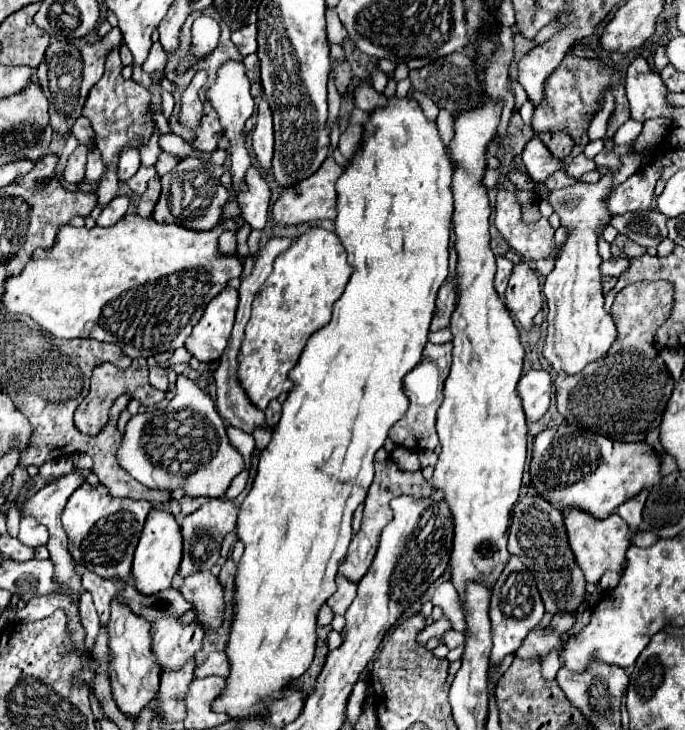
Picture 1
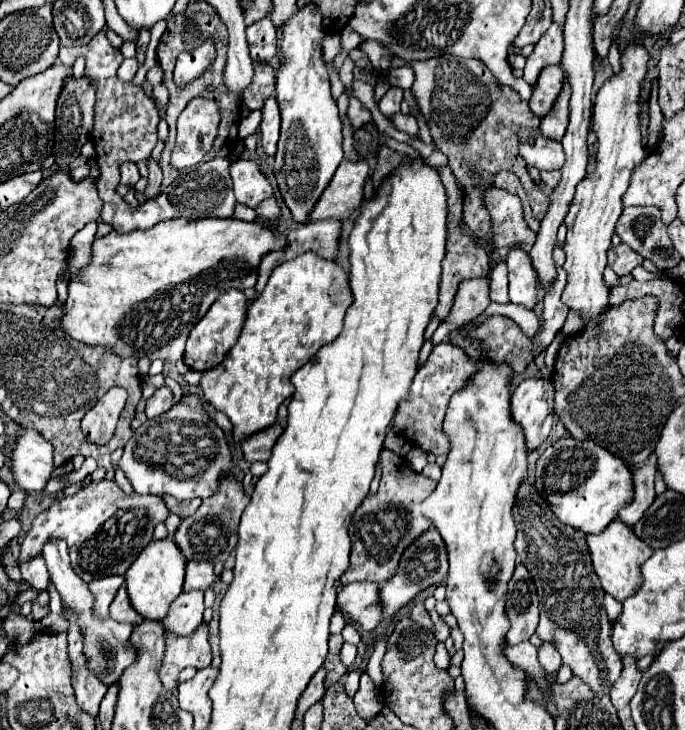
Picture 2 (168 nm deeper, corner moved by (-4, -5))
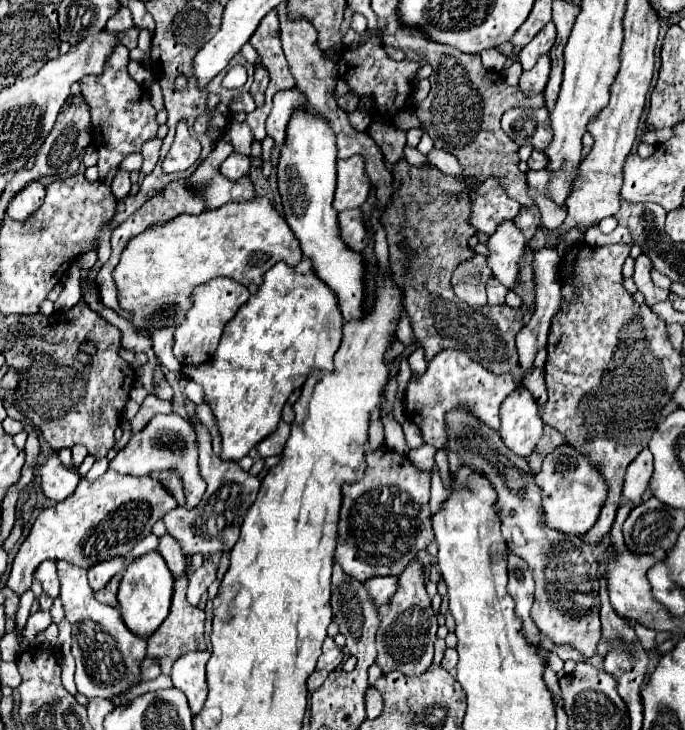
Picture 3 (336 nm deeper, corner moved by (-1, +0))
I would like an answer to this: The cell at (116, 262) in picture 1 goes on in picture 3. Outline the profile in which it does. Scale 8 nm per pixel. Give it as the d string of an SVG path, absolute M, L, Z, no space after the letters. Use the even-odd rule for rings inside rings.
M254 198L244 204L224 204L216 210L208 210L196 216L180 214L168 222L146 228L126 244L122 258L114 268L114 284L118 288L120 308L130 314L130 324L150 336L152 350L166 370L180 372L182 364L172 354L174 332L186 320L186 312L192 306L192 292L198 284L204 284L218 276L230 276L244 286L260 284L262 274L276 262L284 260L286 264L298 264L300 258L300 244L294 238L292 230L288 230L284 218L274 210L268 198Z

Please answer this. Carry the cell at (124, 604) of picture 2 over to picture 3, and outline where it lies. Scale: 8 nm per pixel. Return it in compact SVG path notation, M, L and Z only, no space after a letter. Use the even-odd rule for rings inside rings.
M116 576L112 578L112 582L108 582L108 586L100 592L96 592L96 600L102 602L102 604L108 604L112 608L118 608L118 600L116 600L116 592L118 592L118 584L120 584L120 578L122 576Z

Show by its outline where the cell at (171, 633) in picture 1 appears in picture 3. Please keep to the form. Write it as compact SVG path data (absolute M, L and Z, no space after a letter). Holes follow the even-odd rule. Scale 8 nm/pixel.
M206 560L192 576L188 576L188 604L198 606L200 596L208 590L208 586L216 580L216 564Z

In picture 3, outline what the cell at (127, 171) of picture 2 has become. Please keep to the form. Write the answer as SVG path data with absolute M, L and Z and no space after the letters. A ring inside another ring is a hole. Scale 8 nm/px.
M118 170L116 176L114 176L114 182L112 182L112 192L118 200L126 198L128 192L130 192L130 174L126 170Z

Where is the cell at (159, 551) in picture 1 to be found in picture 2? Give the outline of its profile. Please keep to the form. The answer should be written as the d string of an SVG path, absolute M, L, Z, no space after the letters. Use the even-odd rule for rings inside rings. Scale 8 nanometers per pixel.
M171 539L151 541L125 573L131 607L135 607L135 611L139 615L143 615L145 619L163 621L167 607L183 591L183 577L185 577L185 557L179 551L179 547L175 545L175 541L171 541Z

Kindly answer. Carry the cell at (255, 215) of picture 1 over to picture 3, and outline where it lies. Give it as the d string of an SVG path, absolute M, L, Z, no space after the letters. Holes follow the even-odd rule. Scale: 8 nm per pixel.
M232 152L232 154L222 162L220 172L222 172L228 180L236 182L236 180L240 180L242 176L248 176L248 174L250 174L250 158L244 156L244 154Z

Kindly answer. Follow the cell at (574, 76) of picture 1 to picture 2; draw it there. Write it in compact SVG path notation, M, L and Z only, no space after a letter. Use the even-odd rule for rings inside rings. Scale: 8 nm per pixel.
M559 65L545 67L545 71L539 73L539 79L537 79L533 93L531 93L531 99L529 99L531 111L539 117L545 117L551 111L561 87L563 87L561 67Z

